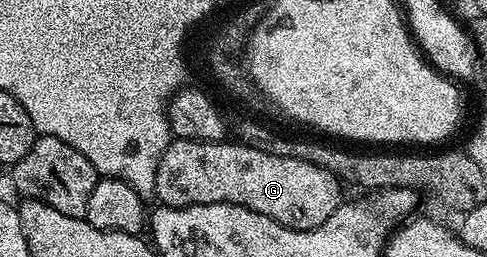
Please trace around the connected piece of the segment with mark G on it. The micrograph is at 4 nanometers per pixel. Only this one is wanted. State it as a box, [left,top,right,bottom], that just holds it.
[154,139,344,231]

